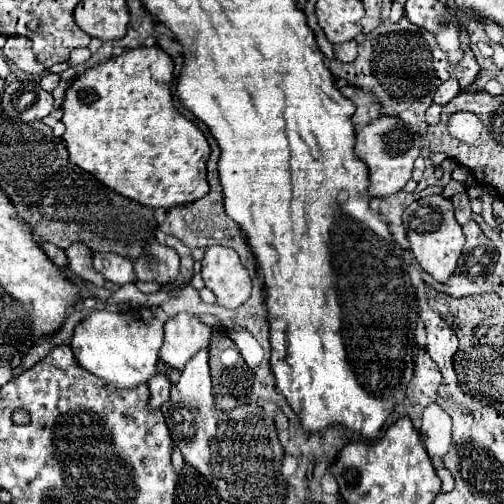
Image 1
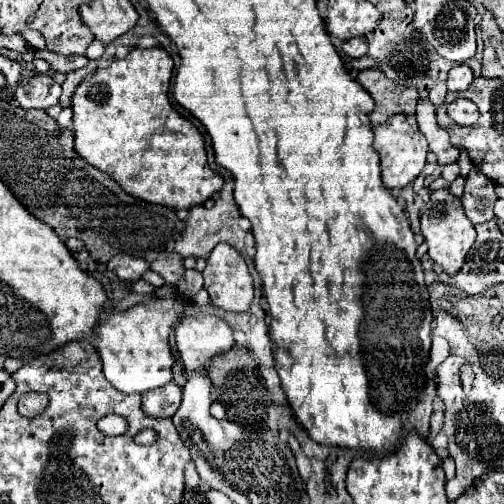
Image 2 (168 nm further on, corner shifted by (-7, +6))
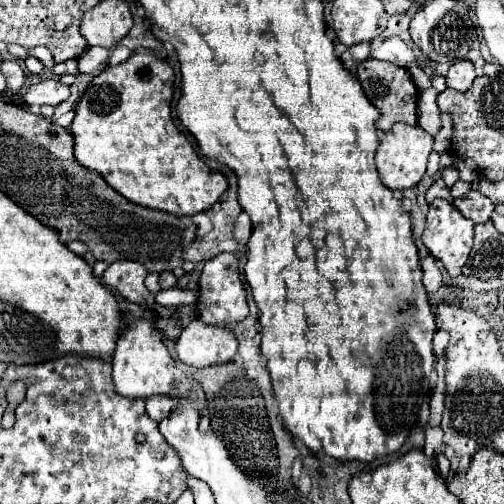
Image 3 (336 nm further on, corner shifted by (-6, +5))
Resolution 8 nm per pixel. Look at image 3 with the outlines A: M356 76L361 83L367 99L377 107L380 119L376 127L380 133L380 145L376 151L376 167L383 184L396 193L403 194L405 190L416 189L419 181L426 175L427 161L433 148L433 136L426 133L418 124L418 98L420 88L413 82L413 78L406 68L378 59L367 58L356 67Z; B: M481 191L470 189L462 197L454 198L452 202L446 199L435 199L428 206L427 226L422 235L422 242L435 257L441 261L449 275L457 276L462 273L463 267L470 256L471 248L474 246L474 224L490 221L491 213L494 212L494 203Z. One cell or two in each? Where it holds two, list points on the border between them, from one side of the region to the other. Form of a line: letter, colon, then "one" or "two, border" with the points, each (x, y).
A: two, border (418, 124), (411, 125), (397, 122), (390, 129), (380, 133)
B: two, border (452, 202), (462, 214), (473, 224)

